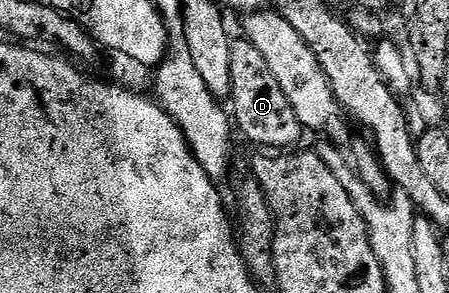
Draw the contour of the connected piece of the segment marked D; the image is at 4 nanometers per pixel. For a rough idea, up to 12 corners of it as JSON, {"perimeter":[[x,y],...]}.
{"perimeter":[[246,39],[229,51],[230,112],[255,145],[305,136],[269,63]]}

